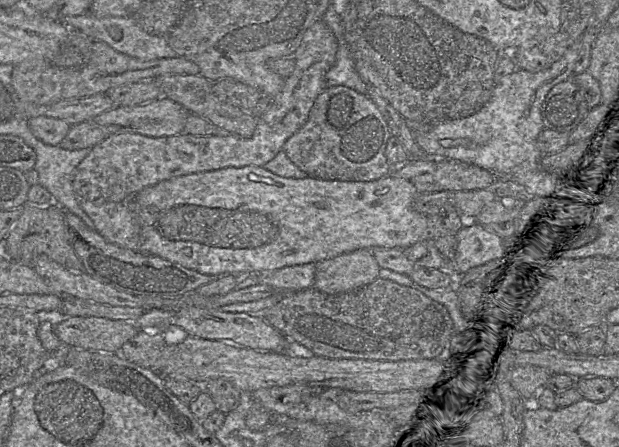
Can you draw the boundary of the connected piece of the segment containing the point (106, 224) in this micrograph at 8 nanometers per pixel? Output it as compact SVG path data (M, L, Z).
M322 19L313 23L304 33L295 51L295 69L285 79L282 91L273 98L271 107L257 119L256 129L249 138L236 135L196 136L187 133L167 137L149 137L135 133L108 135L91 148L72 174L72 187L79 206L90 217L97 231L107 241L133 251L139 251L140 225L136 217L135 196L144 188L173 177L226 167L263 166L282 150L284 143L307 121L317 96L327 87L325 75L335 62L338 42Z

